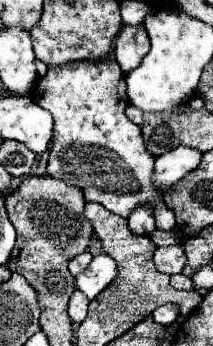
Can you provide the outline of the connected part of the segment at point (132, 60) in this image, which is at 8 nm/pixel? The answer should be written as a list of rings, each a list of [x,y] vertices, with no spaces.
[[[144,25],[122,27],[114,43],[114,55],[124,73],[136,69],[148,51],[150,51],[150,39]]]

